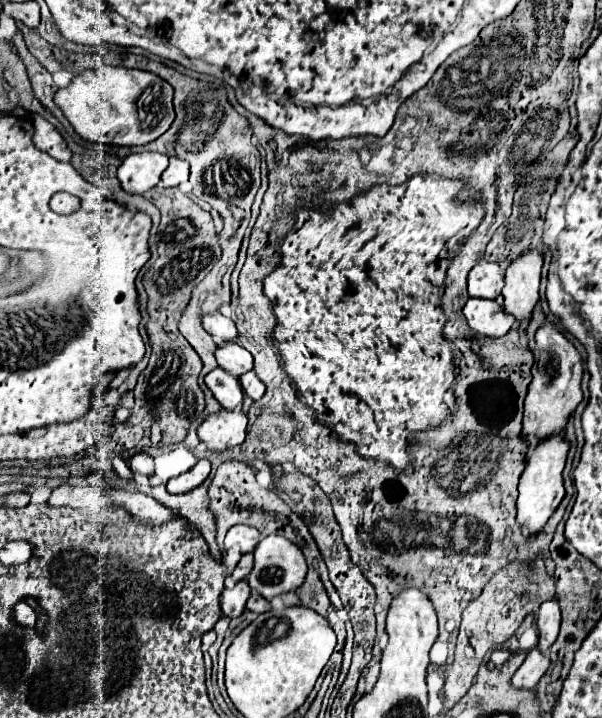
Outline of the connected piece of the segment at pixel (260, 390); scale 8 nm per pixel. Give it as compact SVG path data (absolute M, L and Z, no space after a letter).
M252 370L246 372L246 374L242 374L240 380L242 380L242 390L244 390L252 400L258 400L258 398L264 396L266 386L256 378L256 374L254 374Z

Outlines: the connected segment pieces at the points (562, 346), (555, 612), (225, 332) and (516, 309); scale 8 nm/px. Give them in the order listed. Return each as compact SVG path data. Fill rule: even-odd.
M552 324L538 328L534 358L536 364L532 368L532 382L528 386L528 394L524 400L524 422L522 422L522 438L528 450L536 448L540 440L550 438L550 434L560 434L574 408L582 402L580 354Z
M556 600L542 602L542 606L538 610L536 624L538 624L538 632L540 632L538 650L546 652L554 644L558 630L560 630L560 606Z
M220 312L204 316L204 318L202 318L202 326L204 326L204 330L216 340L216 344L226 344L228 340L234 340L234 342L238 340L236 324L234 324L230 318L222 316Z
M524 252L506 270L506 286L502 290L504 310L514 316L514 328L530 322L532 310L538 302L542 256L538 252Z

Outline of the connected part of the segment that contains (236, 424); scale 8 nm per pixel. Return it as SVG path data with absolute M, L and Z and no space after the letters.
M222 410L214 416L208 416L200 424L198 438L214 452L228 450L228 448L240 446L244 442L246 426L248 426L248 418L244 412Z

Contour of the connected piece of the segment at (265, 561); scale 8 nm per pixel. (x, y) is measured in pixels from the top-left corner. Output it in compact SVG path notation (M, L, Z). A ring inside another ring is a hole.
M270 534L258 542L254 550L254 568L248 576L250 588L258 590L266 600L272 600L278 594L284 594L302 586L304 578L306 578L306 560L296 544L292 544L280 534Z

